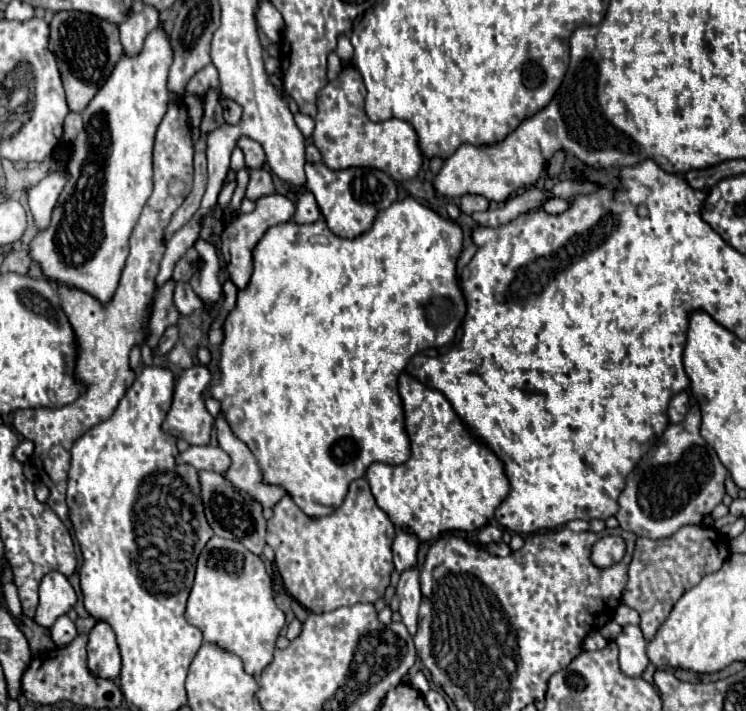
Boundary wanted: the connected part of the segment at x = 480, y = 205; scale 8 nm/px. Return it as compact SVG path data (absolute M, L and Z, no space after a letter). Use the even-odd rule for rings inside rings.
M464 195L460 197L460 211L466 215L472 215L474 211L486 211L488 209L488 199L482 195Z

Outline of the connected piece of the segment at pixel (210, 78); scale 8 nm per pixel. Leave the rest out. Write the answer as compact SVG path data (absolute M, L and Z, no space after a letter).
M208 65L204 69L200 69L188 83L188 93L196 93L204 99L208 89L218 87L218 71L214 65Z

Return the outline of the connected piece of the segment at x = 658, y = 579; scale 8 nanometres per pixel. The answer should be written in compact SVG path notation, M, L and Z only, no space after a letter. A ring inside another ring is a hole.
M686 525L668 539L638 539L634 557L630 563L630 579L622 601L636 609L642 617L640 629L646 641L652 641L664 619L668 619L672 607L680 595L692 589L700 579L712 571L718 571L728 557L728 539L710 527Z

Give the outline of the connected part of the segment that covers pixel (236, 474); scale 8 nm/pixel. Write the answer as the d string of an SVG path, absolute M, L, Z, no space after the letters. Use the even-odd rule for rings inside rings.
M222 413L216 419L216 433L218 433L220 447L232 459L232 465L226 471L226 477L232 481L232 485L238 487L240 491L252 495L254 499L258 499L262 503L262 507L274 507L284 497L286 491L278 485L264 483L262 471L258 467L258 461L256 461L254 453L248 449L248 445L244 441L240 441L232 433L232 429L226 423Z

